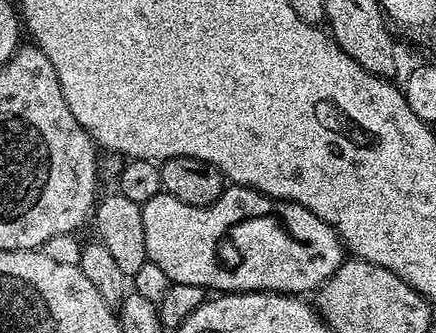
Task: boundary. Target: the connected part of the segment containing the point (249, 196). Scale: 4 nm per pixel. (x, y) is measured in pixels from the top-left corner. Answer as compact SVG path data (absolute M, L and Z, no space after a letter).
M225 186L223 193L218 197L218 201L214 201L211 207L186 205L186 201L178 201L178 197L170 197L163 193L158 197L150 197L150 201L146 201L142 205L142 229L146 232L148 262L158 265L158 269L162 269L162 273L166 273L166 277L170 277L173 283L198 285L208 293L272 291L276 295L304 297L307 296L307 291L312 293L323 287L324 282L344 264L346 258L346 248L340 242L340 236L336 234L334 228L326 225L326 221L322 221L322 217L310 213L302 205L298 205L297 203L288 203L285 199L271 199L269 195L263 195L261 191L256 191L253 187Z

